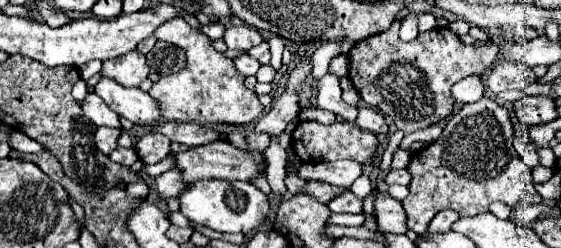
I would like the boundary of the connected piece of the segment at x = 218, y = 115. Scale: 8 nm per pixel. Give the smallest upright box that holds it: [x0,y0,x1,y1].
[150,21,264,125]

